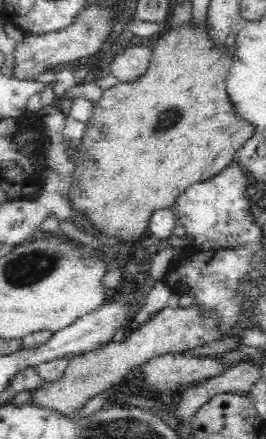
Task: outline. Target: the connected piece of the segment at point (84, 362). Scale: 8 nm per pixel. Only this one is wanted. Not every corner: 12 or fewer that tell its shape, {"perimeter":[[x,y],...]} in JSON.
{"perimeter":[[164,307],[121,343],[70,357],[31,401],[78,415],[133,368],[220,338]]}

